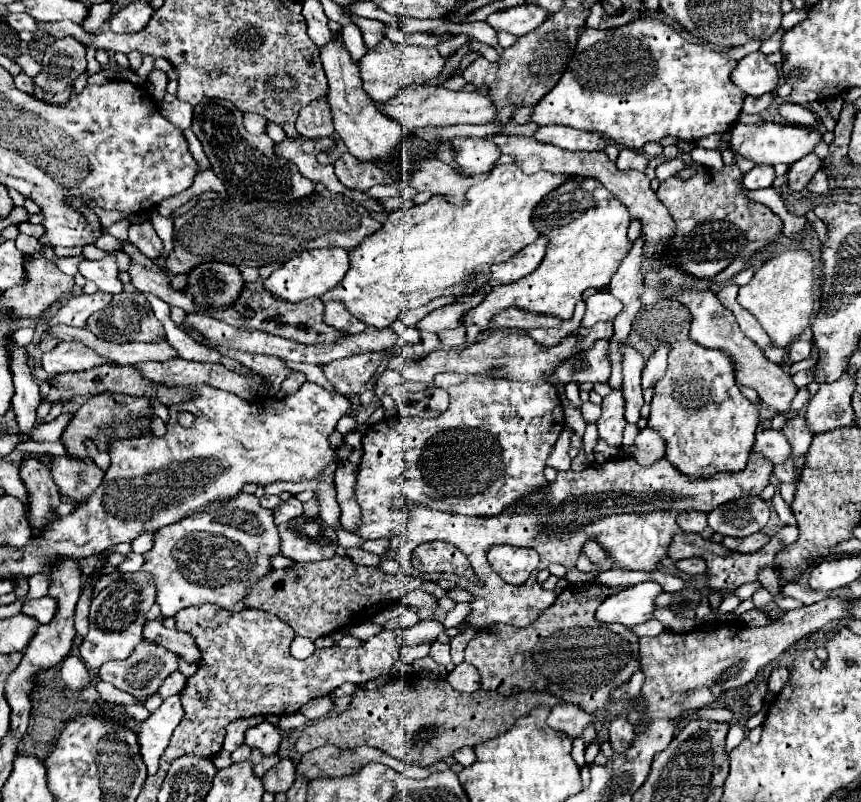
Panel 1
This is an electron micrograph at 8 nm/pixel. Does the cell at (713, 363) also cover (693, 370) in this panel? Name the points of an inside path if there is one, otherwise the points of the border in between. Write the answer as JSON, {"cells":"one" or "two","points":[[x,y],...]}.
{"cells":"one","points":[[711,374]]}

